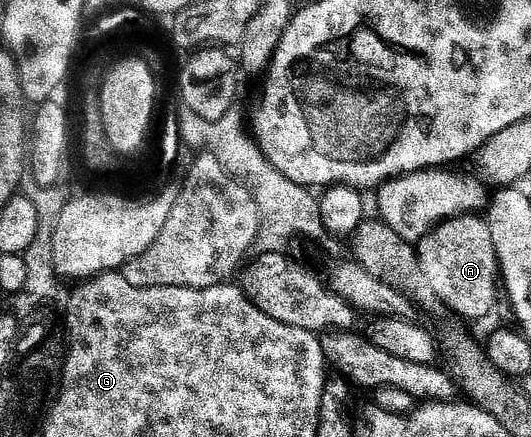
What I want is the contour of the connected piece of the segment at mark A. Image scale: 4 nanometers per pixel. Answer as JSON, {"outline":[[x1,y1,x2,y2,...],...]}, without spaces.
{"outline":[[459,216,448,220,437,230,421,239,420,250,422,267,430,277,430,283,438,294,438,299,443,307,455,310,457,317,486,318,494,310,494,305,500,298,500,265,497,244,494,242,494,233,490,230,490,223,482,216]]}

